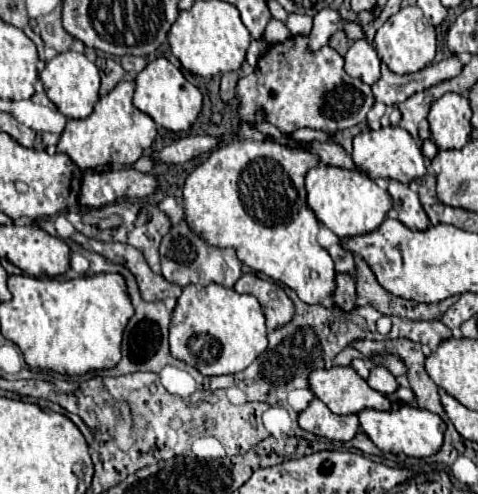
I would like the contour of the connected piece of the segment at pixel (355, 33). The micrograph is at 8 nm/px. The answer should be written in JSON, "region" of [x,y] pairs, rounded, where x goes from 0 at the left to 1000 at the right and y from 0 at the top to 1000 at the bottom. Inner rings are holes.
{"region":[[[718,38],[713,51],[718,51],[718,63],[726,67],[730,79],[738,79],[738,83],[747,83],[747,79],[768,79],[768,75],[764,75],[764,63],[759,63],[759,55],[755,55],[751,47],[730,43],[730,38]]]}

